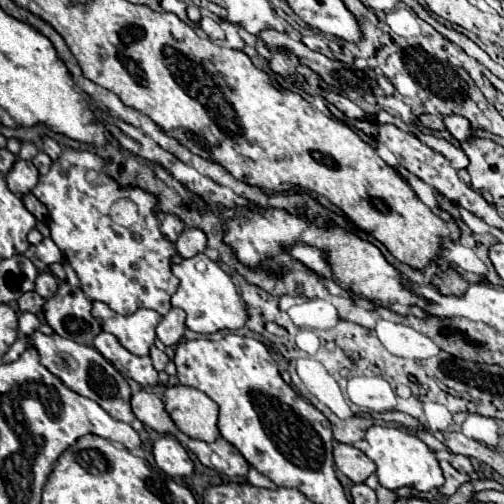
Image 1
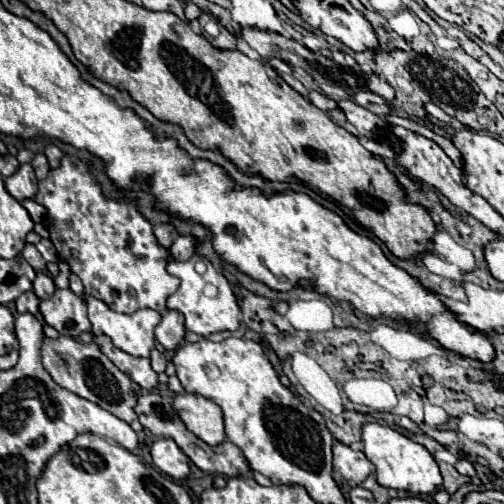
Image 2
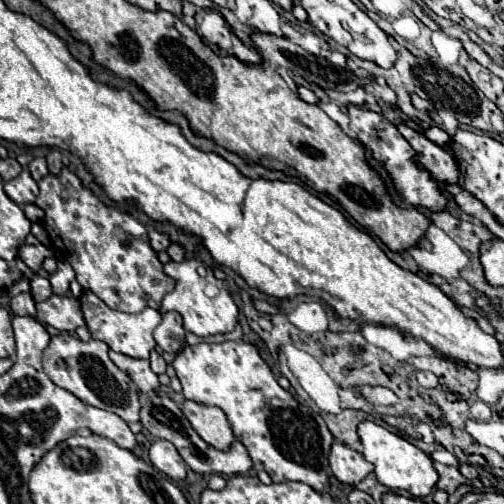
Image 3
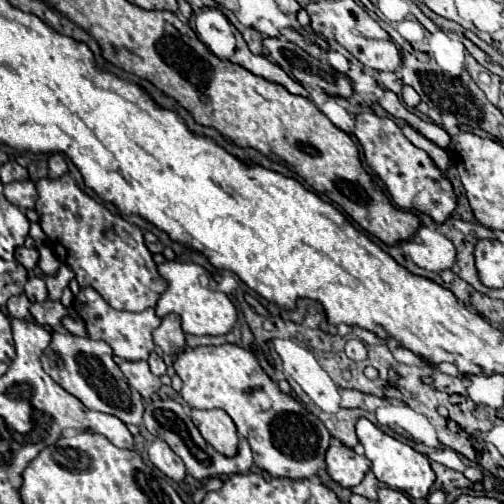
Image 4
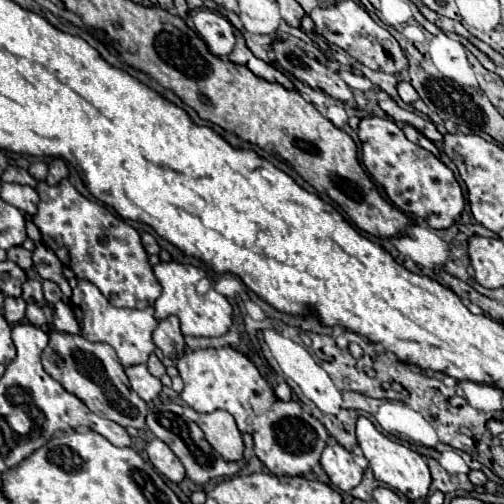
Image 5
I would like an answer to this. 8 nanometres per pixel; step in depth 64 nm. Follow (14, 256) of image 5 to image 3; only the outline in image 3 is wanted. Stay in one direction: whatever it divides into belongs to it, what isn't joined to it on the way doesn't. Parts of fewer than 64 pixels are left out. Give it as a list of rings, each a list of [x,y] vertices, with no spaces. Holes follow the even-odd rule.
[[[38,244],[38,246],[20,246],[18,248],[18,258],[24,260],[24,264],[32,272],[38,272],[42,268],[42,260],[46,256],[54,256],[54,252],[48,246],[44,246],[44,244]]]

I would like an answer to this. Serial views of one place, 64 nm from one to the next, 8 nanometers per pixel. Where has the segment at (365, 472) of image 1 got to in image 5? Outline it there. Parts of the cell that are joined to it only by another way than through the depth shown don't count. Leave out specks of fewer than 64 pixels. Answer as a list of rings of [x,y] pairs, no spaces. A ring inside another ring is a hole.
[[[330,444],[322,452],[320,466],[324,468],[330,482],[338,490],[350,492],[360,484],[364,470],[368,466],[368,460],[364,456],[354,456],[352,452],[344,450],[340,444]]]

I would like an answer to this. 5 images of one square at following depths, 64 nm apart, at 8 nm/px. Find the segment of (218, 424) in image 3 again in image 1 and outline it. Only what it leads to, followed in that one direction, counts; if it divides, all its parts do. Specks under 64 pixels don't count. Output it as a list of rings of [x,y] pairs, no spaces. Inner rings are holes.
[[[166,386],[166,410],[176,426],[190,438],[214,442],[218,432],[218,404],[196,388]]]

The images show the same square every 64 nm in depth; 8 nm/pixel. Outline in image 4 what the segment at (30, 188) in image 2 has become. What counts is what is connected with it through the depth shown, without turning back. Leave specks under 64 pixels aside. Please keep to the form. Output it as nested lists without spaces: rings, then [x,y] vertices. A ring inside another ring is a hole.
[[[10,182],[10,184],[4,184],[4,198],[18,206],[18,208],[26,208],[26,210],[34,210],[34,204],[36,204],[36,186],[34,182]]]

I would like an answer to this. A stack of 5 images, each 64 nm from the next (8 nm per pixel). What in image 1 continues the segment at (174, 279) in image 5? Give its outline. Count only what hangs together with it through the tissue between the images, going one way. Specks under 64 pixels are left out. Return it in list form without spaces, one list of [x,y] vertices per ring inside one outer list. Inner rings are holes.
[[[206,254],[192,256],[180,264],[172,264],[172,274],[180,278],[180,286],[172,296],[172,306],[186,312],[186,326],[198,334],[212,334],[218,330],[238,330],[246,322],[244,302],[232,284],[232,278]]]

